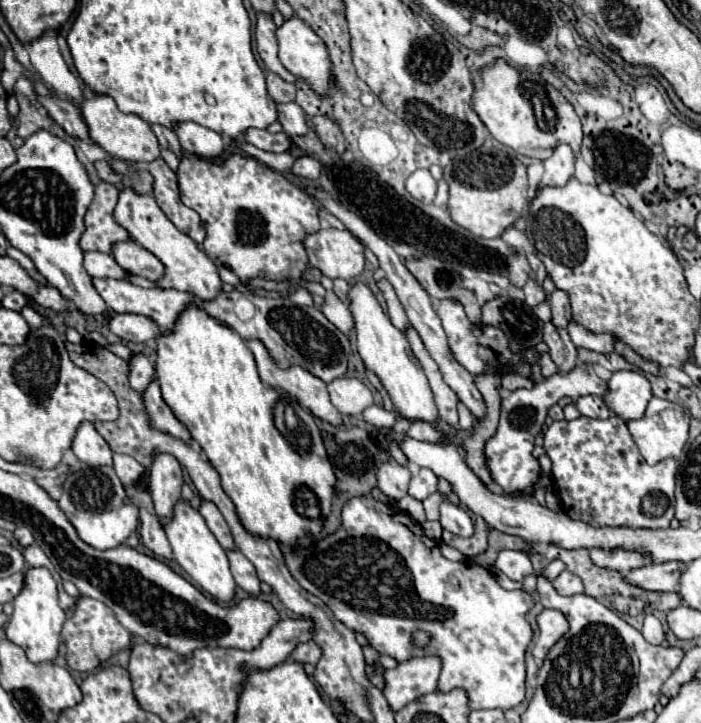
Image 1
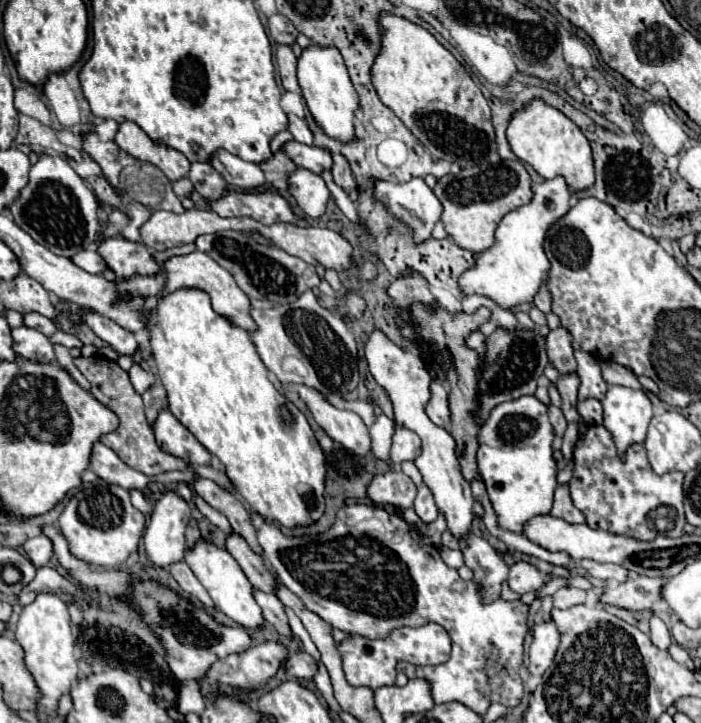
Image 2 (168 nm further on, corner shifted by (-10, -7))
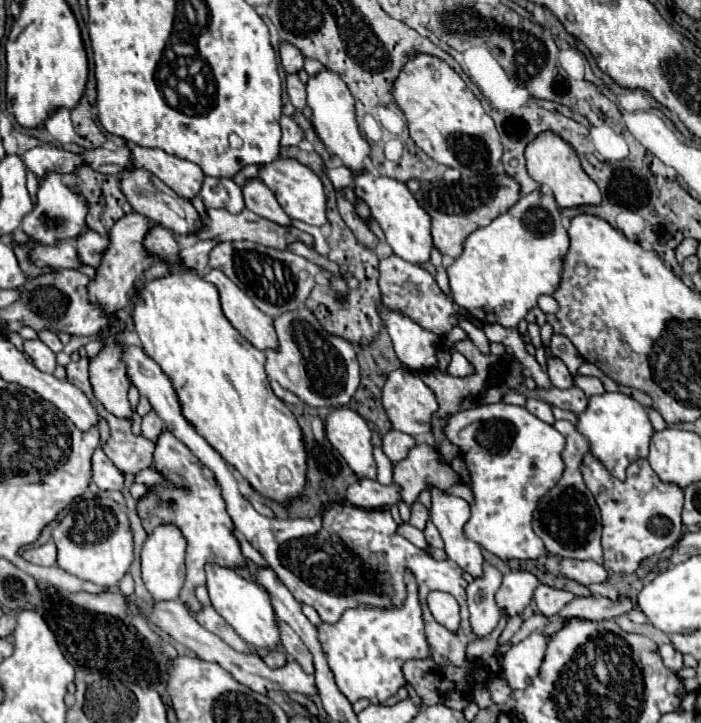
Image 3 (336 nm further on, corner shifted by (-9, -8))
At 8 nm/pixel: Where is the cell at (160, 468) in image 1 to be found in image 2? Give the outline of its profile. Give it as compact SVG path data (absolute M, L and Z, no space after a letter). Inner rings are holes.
M165 492L151 514L151 520L143 536L145 554L153 566L165 570L175 562L183 562L187 548L185 546L187 524L189 524L187 502L173 492Z

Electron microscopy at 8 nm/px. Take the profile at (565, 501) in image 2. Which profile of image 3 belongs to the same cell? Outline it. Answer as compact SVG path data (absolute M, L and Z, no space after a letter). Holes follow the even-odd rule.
M556 421L554 427L566 439L566 447L562 451L562 461L564 461L566 469L564 469L558 485L540 499L540 505L534 511L534 523L532 523L534 533L544 541L548 553L554 553L558 557L592 559L596 563L604 563L602 547L600 547L602 525L598 519L598 505L594 503L594 497L590 495L588 487L584 485L580 469L578 469L584 453L588 451L588 443L584 441L580 431L570 421Z

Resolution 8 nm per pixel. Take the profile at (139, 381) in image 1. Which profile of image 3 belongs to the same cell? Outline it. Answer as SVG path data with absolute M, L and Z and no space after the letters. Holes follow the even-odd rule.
M154 409L144 415L144 419L142 419L142 435L146 439L156 441L156 437L162 433L162 429L164 429L164 423L162 423L160 415Z

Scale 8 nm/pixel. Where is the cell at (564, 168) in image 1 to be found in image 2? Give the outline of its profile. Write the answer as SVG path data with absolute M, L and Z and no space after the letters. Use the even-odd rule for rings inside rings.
M553 178L533 186L533 198L529 204L505 214L495 230L495 244L483 250L475 258L475 266L467 268L459 276L459 288L463 294L481 294L491 298L499 308L513 310L521 304L531 304L539 288L547 282L551 264L547 262L543 242L547 230L571 208L571 192L563 178Z

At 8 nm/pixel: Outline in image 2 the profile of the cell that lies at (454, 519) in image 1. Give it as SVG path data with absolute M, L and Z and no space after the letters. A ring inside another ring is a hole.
M469 534L467 540L461 542L465 564L473 570L473 582L477 586L481 602L495 602L495 598L501 596L501 584L507 580L509 566L487 540Z

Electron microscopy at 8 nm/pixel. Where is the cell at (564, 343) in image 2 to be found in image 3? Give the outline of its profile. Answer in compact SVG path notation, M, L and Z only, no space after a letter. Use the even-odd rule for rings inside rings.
M548 357L546 367L548 367L548 375L550 375L554 387L568 389L568 387L574 385L574 383L572 383L572 375L570 375L570 371L568 371L568 367L564 365L562 359L558 359L558 357Z

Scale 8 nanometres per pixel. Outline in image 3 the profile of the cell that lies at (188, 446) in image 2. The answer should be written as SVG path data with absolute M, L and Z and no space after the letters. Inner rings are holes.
M162 431L158 441L156 441L156 451L154 451L154 467L166 475L172 485L170 487L156 487L154 491L150 491L148 495L144 495L138 501L138 515L144 519L144 529L146 533L150 533L158 523L174 523L176 527L180 527L180 531L184 533L186 541L188 541L188 549L186 549L186 583L184 583L184 593L180 593L182 603L186 603L190 609L198 611L200 601L194 595L196 585L204 585L206 583L206 575L204 575L204 565L206 563L218 563L222 567L242 567L244 565L244 557L240 553L240 545L232 533L232 519L226 513L226 503L224 503L224 543L222 537L218 535L218 545L214 547L212 543L212 535L210 535L210 515L208 515L208 507L206 499L222 499L222 487L218 487L218 481L214 479L214 473L200 463L200 459L182 443L174 437L172 431Z

